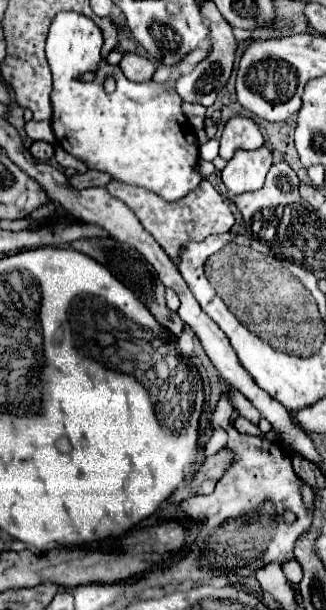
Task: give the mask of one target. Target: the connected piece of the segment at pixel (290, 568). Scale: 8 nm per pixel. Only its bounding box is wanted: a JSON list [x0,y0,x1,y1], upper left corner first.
[282,559,302,585]

